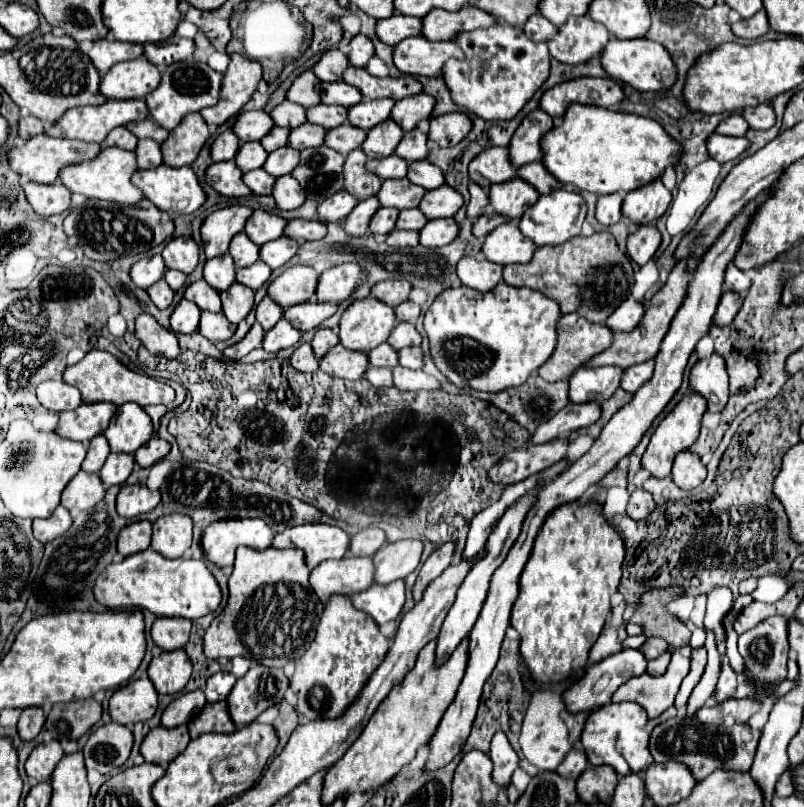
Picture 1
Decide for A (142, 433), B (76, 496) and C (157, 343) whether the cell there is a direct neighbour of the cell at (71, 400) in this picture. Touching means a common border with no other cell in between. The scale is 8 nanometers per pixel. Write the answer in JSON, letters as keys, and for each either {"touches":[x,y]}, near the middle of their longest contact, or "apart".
{"A":"apart","B":"apart","C":"apart"}

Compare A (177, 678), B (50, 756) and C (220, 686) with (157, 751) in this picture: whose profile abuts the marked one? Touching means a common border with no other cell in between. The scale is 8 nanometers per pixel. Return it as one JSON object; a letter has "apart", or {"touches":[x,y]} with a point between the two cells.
{"A":"apart","B":"apart","C":"apart"}

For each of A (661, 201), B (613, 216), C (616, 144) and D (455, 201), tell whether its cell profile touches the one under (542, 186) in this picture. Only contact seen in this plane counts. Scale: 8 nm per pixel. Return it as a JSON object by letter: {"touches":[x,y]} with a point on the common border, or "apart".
{"A":"apart","B":"apart","C":{"touches":[551,174]},"D":"apart"}

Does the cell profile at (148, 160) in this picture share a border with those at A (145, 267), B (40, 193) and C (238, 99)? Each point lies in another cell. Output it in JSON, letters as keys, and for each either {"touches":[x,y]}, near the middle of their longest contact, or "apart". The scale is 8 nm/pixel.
{"A":"apart","B":"apart","C":"apart"}

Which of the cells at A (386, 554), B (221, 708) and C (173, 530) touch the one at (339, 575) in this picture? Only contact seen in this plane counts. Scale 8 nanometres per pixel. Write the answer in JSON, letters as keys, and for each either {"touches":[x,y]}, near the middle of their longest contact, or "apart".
{"A":{"touches":[374,568]},"B":"apart","C":"apart"}

